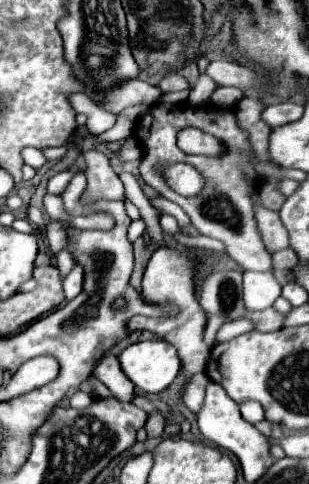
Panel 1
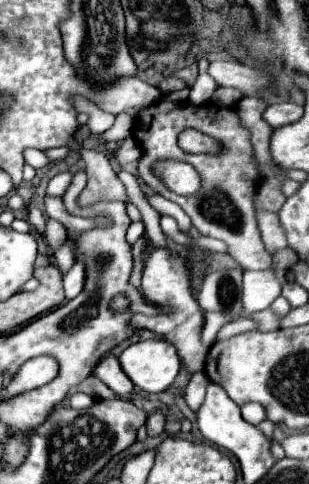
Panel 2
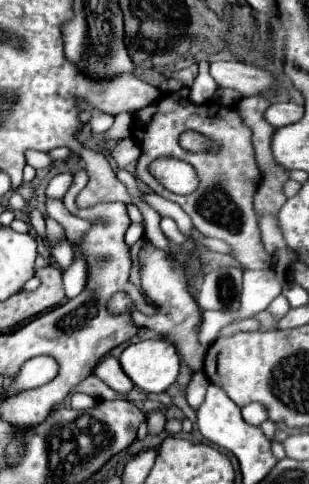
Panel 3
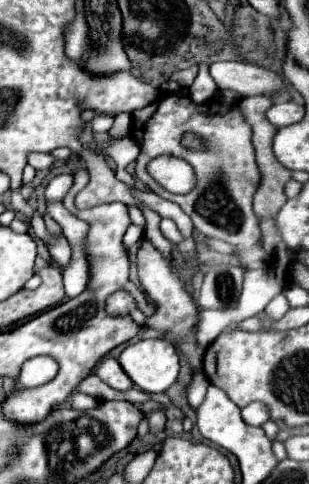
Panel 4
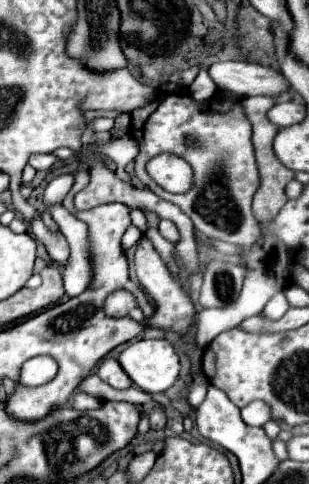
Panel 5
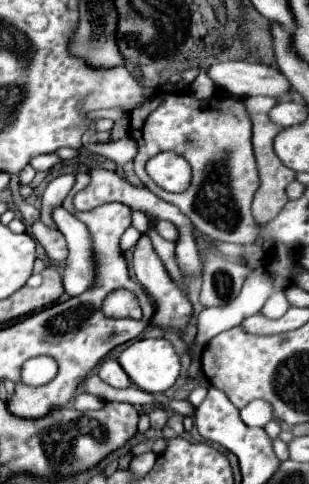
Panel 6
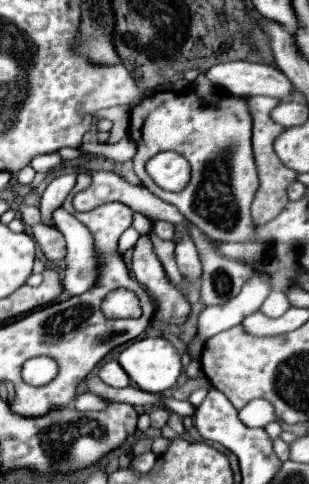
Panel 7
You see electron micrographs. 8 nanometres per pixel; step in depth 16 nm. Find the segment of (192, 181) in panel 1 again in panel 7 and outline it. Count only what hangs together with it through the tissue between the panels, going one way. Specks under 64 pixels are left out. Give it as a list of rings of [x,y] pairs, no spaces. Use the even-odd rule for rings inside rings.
[[[162,152],[146,164],[146,172],[160,188],[182,192],[188,186],[190,164],[174,152]]]

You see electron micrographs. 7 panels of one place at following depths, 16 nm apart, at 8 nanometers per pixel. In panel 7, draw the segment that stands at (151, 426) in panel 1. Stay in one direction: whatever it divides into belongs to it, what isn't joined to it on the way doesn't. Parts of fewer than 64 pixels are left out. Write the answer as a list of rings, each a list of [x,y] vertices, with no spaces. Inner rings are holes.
[[[158,406],[158,408],[154,408],[150,412],[150,420],[152,420],[152,426],[154,428],[162,428],[168,422],[168,412],[162,406]]]

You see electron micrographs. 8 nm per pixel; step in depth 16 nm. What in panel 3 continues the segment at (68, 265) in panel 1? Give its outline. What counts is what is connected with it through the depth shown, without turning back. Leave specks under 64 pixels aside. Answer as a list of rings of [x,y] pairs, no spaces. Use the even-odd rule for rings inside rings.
[[[66,240],[58,248],[52,248],[50,252],[62,272],[64,272],[64,268],[68,268],[68,264],[72,264],[72,246]]]

